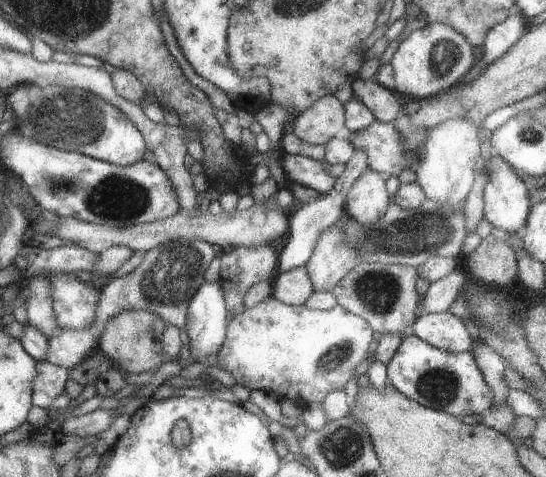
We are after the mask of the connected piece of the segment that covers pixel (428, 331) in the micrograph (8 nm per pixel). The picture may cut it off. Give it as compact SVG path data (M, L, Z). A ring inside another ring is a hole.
M449 311L418 317L413 322L411 333L429 345L448 352L469 352L473 345L461 318Z

